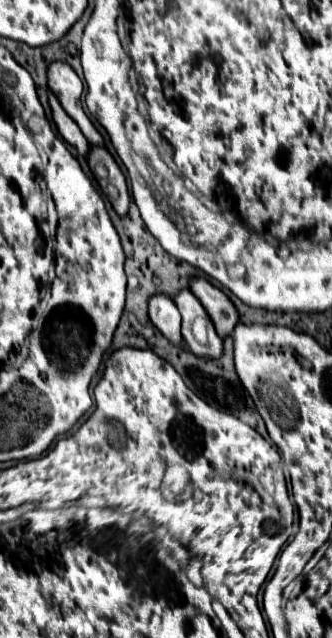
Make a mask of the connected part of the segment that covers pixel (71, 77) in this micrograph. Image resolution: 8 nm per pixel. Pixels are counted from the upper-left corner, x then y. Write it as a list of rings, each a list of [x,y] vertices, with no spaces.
[[[57,61],[57,63],[49,65],[47,77],[49,77],[49,89],[59,99],[59,103],[69,113],[69,117],[79,125],[85,139],[95,147],[105,147],[103,135],[95,129],[95,125],[91,123],[91,119],[85,115],[85,111],[81,107],[83,83],[77,77],[77,73],[67,63]]]

